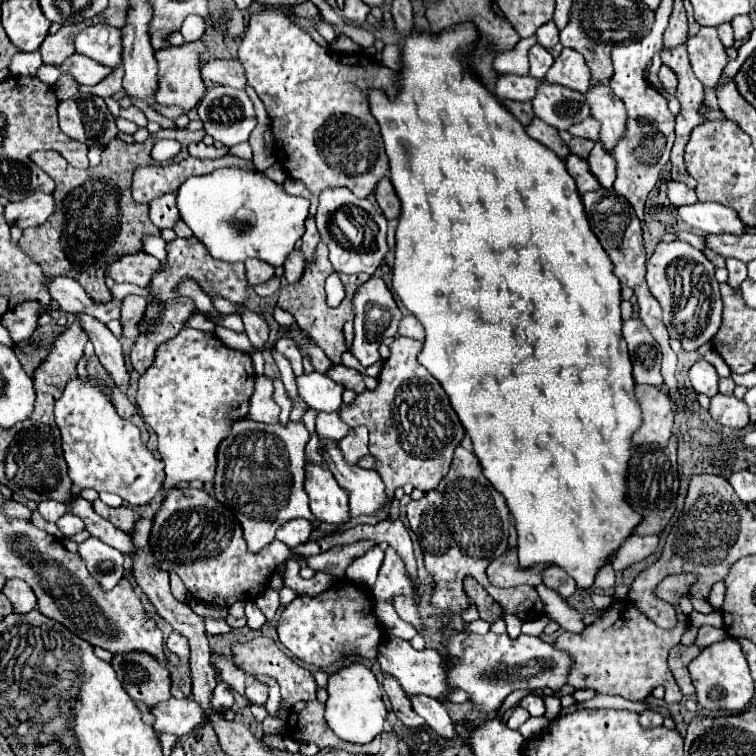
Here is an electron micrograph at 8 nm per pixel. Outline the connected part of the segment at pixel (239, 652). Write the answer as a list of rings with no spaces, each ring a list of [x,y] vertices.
[[[256,636],[248,642],[236,642],[232,646],[232,654],[234,654],[234,664],[244,670],[248,676],[256,676],[256,674],[264,674],[264,676],[270,676],[274,678],[278,684],[280,684],[280,692],[282,692],[282,708],[280,708],[280,714],[274,718],[268,716],[262,724],[264,724],[264,732],[266,734],[284,735],[286,733],[286,712],[290,706],[294,706],[296,702],[300,700],[314,700],[316,698],[316,682],[314,682],[314,676],[310,670],[302,668],[300,664],[296,664],[290,656],[286,656],[272,638],[268,636]]]

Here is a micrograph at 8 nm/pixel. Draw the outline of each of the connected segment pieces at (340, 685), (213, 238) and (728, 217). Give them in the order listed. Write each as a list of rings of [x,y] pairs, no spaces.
[[[360,664],[346,666],[330,676],[328,680],[328,700],[326,700],[326,722],[340,740],[352,744],[368,744],[378,734],[382,734],[388,710],[384,706],[382,688],[376,676]]]
[[[220,168],[204,176],[188,178],[178,190],[180,218],[194,236],[208,248],[212,258],[244,262],[248,258],[282,266],[296,240],[304,234],[304,220],[310,202],[290,196],[284,186],[266,178],[260,170]]]
[[[690,204],[678,208],[680,218],[702,234],[744,234],[744,224],[732,208],[720,204]]]

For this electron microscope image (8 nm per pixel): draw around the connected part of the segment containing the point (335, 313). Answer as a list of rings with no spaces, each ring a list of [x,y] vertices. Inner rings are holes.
[[[320,242],[316,246],[316,252],[314,252],[314,262],[310,262],[306,268],[304,268],[304,274],[302,278],[296,282],[296,284],[288,284],[280,290],[280,298],[278,298],[278,306],[286,312],[290,312],[294,318],[296,318],[296,324],[300,326],[300,330],[304,334],[308,334],[322,350],[324,354],[332,360],[332,364],[340,364],[342,362],[342,354],[346,352],[346,346],[344,346],[344,334],[342,334],[342,328],[348,320],[354,318],[354,306],[352,306],[352,298],[356,294],[356,290],[370,278],[368,274],[354,274],[354,276],[348,276],[348,274],[340,274],[342,282],[344,282],[344,288],[346,288],[346,298],[342,300],[342,304],[338,308],[330,308],[326,304],[326,294],[324,294],[324,282],[326,278],[336,272],[334,266],[330,264],[328,260],[328,248],[324,246],[324,242]]]

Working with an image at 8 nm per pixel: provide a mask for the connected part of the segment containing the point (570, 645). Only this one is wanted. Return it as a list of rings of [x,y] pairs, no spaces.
[[[632,602],[612,604],[600,620],[590,624],[582,634],[562,632],[554,646],[572,658],[568,672],[568,684],[572,688],[594,690],[598,694],[620,694],[628,700],[644,700],[656,686],[666,688],[666,702],[676,704],[682,700],[682,692],[674,682],[674,676],[666,664],[668,652],[680,644],[682,634],[688,630],[690,620],[682,612],[678,624],[672,630],[660,630],[640,610],[634,610]]]

